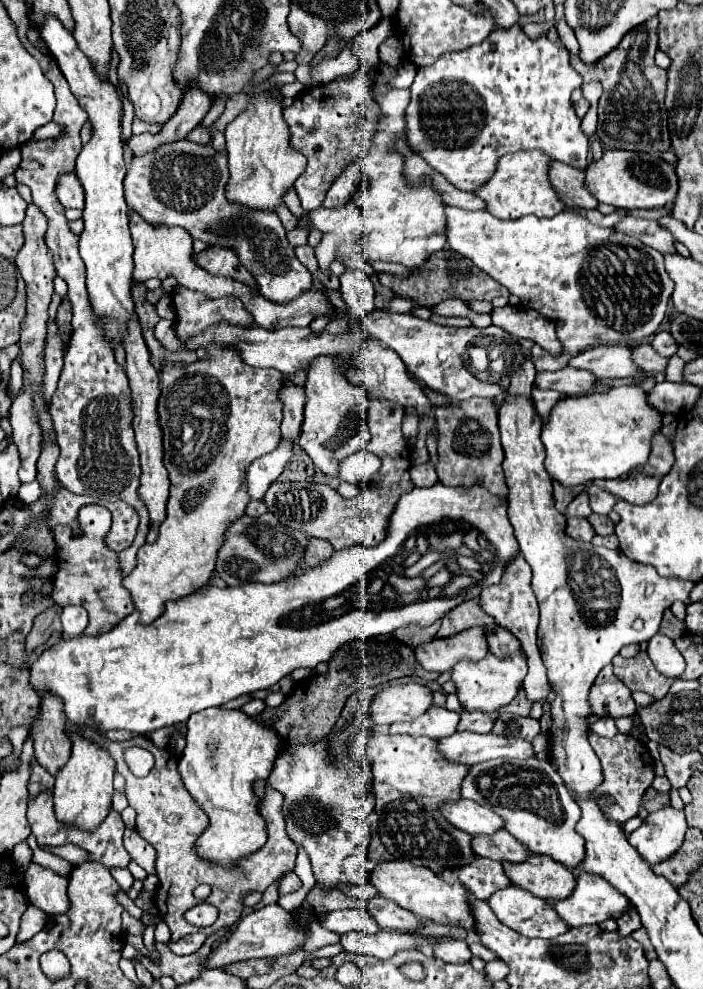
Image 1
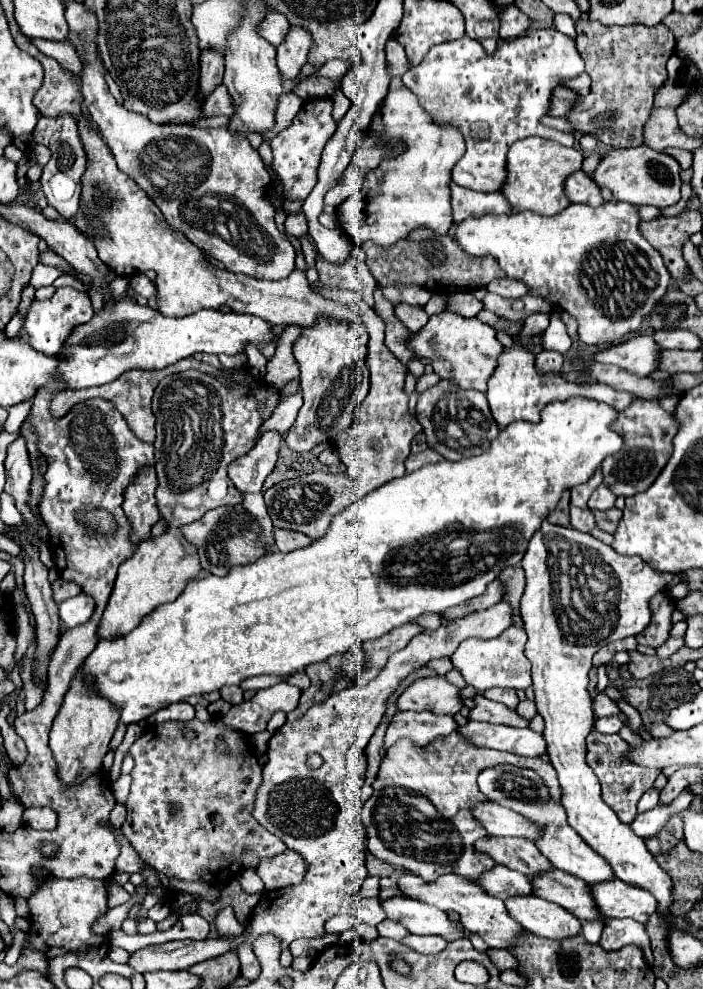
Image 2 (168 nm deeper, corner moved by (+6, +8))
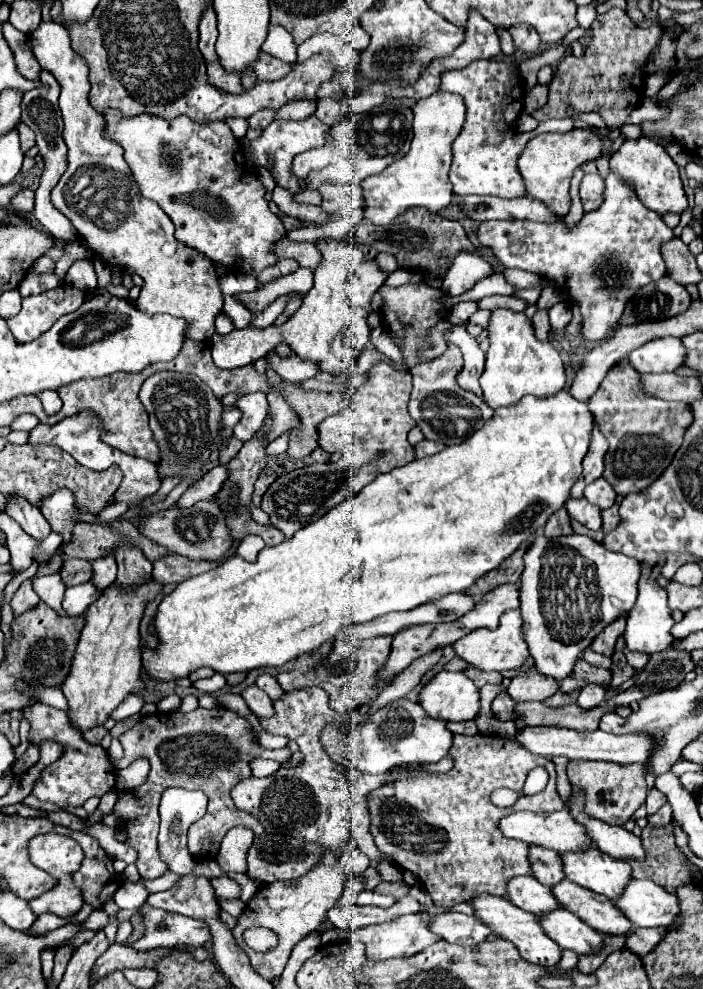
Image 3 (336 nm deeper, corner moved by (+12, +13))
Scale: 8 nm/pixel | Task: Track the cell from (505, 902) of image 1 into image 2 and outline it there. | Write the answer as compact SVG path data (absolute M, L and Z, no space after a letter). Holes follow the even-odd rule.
M512 897L506 907L526 931L544 939L566 939L582 931L582 923L572 913L540 897Z

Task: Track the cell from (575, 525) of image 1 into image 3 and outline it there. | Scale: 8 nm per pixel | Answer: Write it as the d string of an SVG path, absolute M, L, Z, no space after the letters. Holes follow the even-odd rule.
M570 498L566 502L566 510L572 520L578 520L580 524L588 526L590 530L598 530L602 526L600 508L592 506L586 498Z

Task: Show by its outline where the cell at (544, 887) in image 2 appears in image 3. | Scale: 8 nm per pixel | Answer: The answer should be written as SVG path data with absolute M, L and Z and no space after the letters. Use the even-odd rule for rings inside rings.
M564 878L552 886L552 894L566 910L574 912L582 922L602 934L630 934L632 930L630 920L624 920L624 914L616 912L616 906L610 898L588 888L580 888L576 882Z

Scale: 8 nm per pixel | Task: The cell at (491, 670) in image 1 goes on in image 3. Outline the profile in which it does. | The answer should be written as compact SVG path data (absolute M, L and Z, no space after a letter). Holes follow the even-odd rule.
M512 610L506 616L500 616L500 626L496 630L474 630L460 638L452 648L458 658L468 662L470 666L482 672L506 672L506 670L520 670L528 660L528 648L524 640L520 640L520 610Z

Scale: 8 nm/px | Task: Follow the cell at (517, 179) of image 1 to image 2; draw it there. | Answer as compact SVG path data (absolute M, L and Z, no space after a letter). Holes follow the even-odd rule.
M542 137L522 139L512 145L508 151L508 181L502 189L504 197L510 201L514 213L534 211L540 215L558 215L560 209L570 205L570 199L564 193L566 177L582 167L584 153L574 147L562 147L556 141Z

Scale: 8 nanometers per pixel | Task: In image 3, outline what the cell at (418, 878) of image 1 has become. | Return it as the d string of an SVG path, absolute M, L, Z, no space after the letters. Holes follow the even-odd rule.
M474 894L470 900L470 906L474 908L474 916L478 920L482 920L492 930L492 934L496 934L502 940L512 942L524 960L538 964L538 966L556 966L558 964L560 948L556 946L554 940L550 940L544 934L544 930L538 926L536 916L532 916L530 912L524 912L518 906L514 906L510 900L504 900L500 896L492 896L492 894Z

